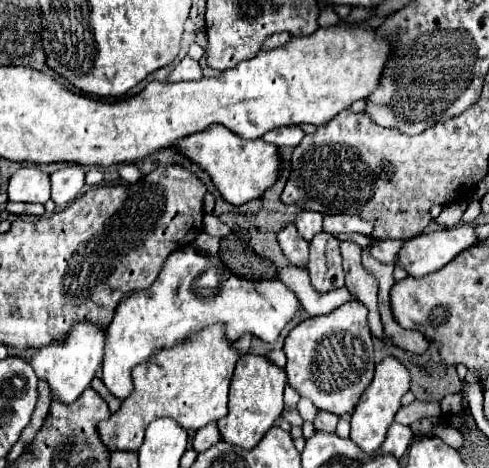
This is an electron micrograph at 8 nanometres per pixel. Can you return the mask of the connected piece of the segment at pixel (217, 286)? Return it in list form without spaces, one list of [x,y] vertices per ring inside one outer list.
[[[193,246],[179,248],[167,258],[165,268],[151,288],[125,294],[121,298],[105,332],[107,338],[101,380],[115,398],[125,400],[133,390],[133,366],[145,362],[151,354],[163,348],[175,346],[191,332],[219,322],[231,330],[231,334],[225,334],[229,342],[237,342],[243,334],[257,336],[263,342],[275,342],[281,330],[295,318],[299,308],[299,298],[283,282],[247,282],[243,278],[235,278],[235,274],[231,274],[217,256],[199,254]]]

